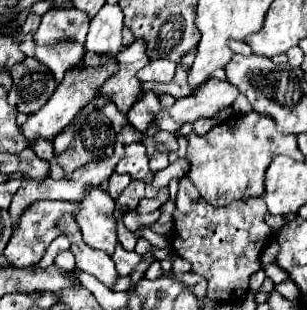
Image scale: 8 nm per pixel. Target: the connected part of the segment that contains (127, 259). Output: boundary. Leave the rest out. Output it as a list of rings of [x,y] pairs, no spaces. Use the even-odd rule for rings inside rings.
[[[120,243],[116,245],[116,251],[114,251],[110,257],[112,257],[112,261],[114,261],[114,265],[116,265],[116,271],[118,271],[120,275],[130,275],[130,271],[140,263],[140,255],[134,253],[134,251],[122,249]]]

